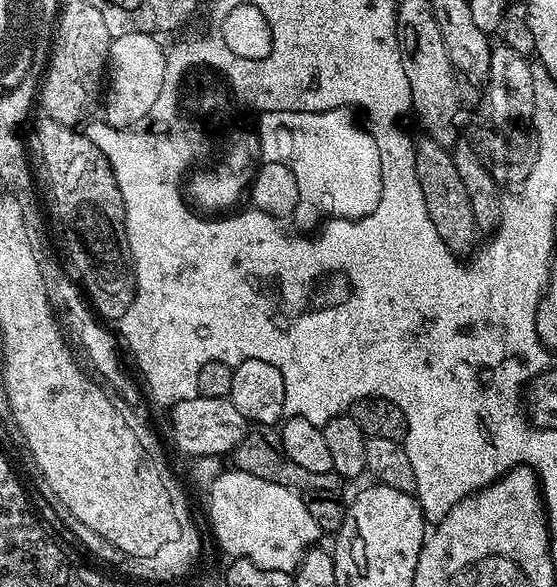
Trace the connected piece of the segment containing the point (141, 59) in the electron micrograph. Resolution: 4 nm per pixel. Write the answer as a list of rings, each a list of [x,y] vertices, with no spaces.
[[[123,33],[123,37],[112,37],[109,45],[107,90],[103,95],[104,122],[116,128],[129,127],[151,113],[151,105],[155,105],[159,89],[163,89],[167,54],[166,48],[161,48],[159,40],[157,35],[147,33]]]

